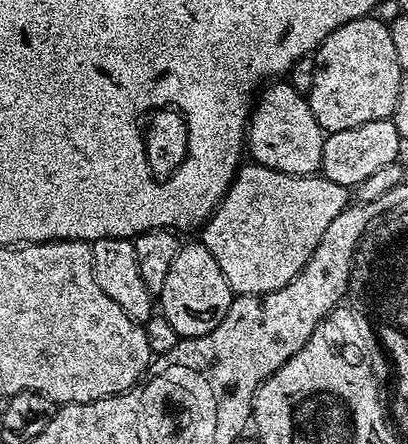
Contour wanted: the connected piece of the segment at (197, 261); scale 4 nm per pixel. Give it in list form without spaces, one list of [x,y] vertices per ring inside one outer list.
[[[185,243],[175,255],[171,271],[167,271],[163,291],[159,294],[159,313],[165,316],[166,323],[177,332],[178,338],[205,336],[214,331],[227,315],[234,296],[232,287],[228,285],[211,251],[202,243]]]

